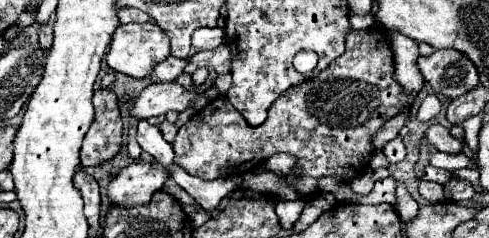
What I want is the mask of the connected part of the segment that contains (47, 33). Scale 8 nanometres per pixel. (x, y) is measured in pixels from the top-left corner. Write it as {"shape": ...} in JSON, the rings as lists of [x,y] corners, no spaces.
{"shape":[[[48,25],[41,26],[38,29],[39,43],[41,47],[47,51],[53,43],[53,28]]]}

